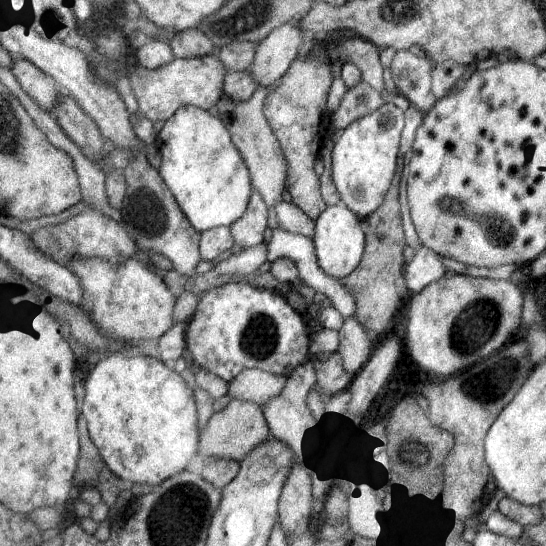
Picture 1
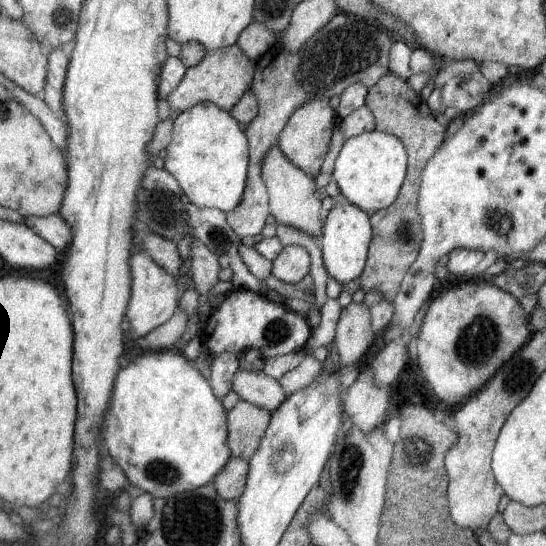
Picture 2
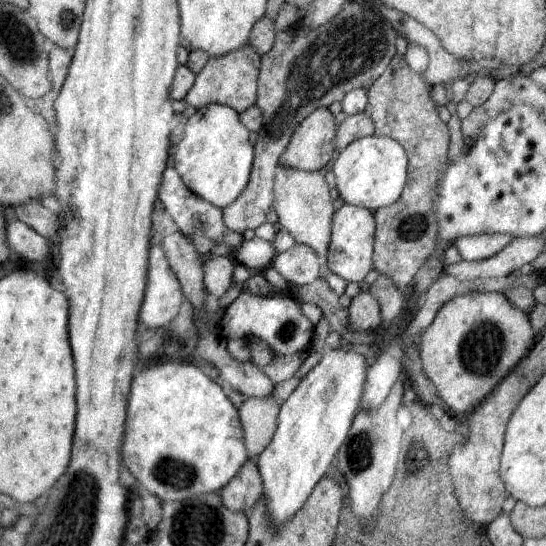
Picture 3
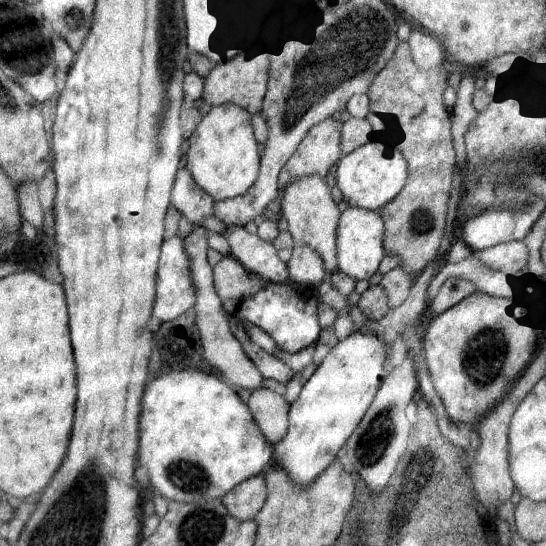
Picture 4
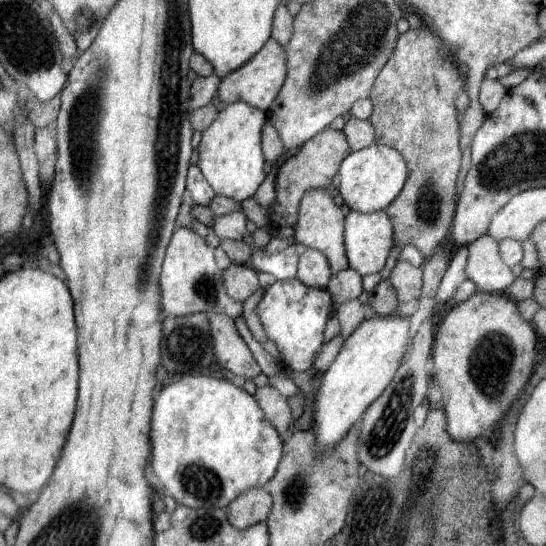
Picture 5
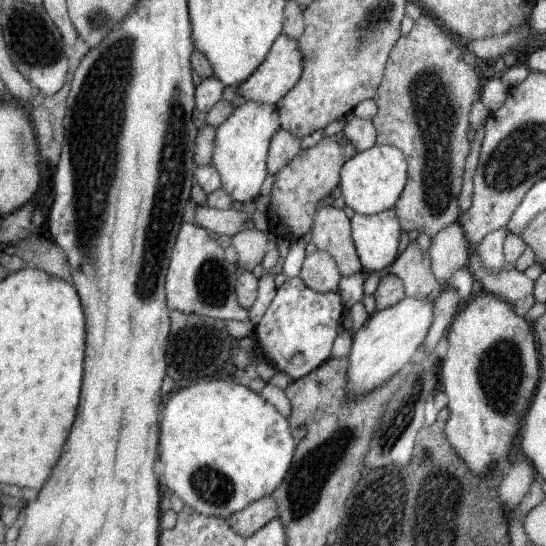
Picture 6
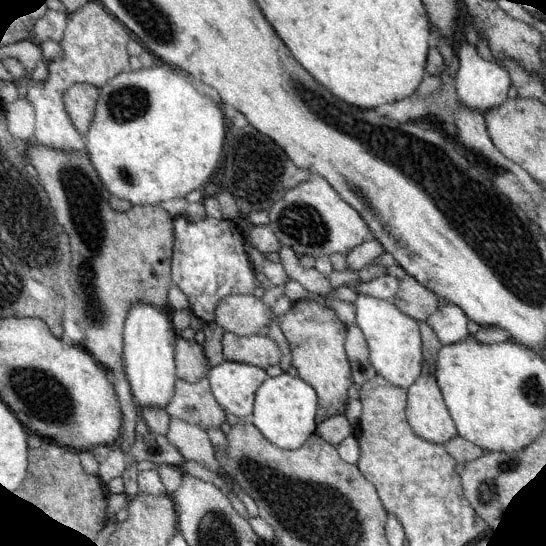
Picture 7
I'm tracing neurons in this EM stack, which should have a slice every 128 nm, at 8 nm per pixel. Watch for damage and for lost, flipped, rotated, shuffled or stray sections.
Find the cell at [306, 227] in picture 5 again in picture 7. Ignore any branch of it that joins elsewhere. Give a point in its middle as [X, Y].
[262, 350]

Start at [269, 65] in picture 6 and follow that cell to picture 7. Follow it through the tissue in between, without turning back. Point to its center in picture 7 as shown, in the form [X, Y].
[428, 418]

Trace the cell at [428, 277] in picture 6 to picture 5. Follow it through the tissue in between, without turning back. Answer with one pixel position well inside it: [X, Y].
[408, 280]

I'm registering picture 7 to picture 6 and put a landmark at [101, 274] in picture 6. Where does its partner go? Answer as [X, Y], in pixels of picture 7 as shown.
[374, 134]

